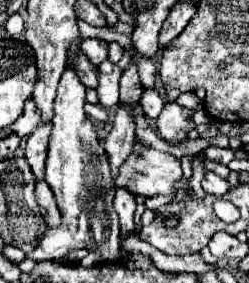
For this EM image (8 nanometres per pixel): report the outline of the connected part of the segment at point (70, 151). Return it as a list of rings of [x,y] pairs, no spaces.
[[[68,70],[60,78],[58,96],[54,100],[54,128],[48,144],[48,160],[46,160],[46,182],[54,190],[58,208],[62,212],[62,224],[58,228],[48,230],[36,250],[28,254],[34,260],[54,260],[66,256],[74,248],[88,248],[100,256],[100,260],[116,262],[120,260],[120,224],[118,214],[114,214],[112,198],[114,198],[114,182],[108,170],[108,158],[102,148],[102,142],[96,134],[92,120],[88,120],[84,112],[86,94],[84,86],[74,74]]]

